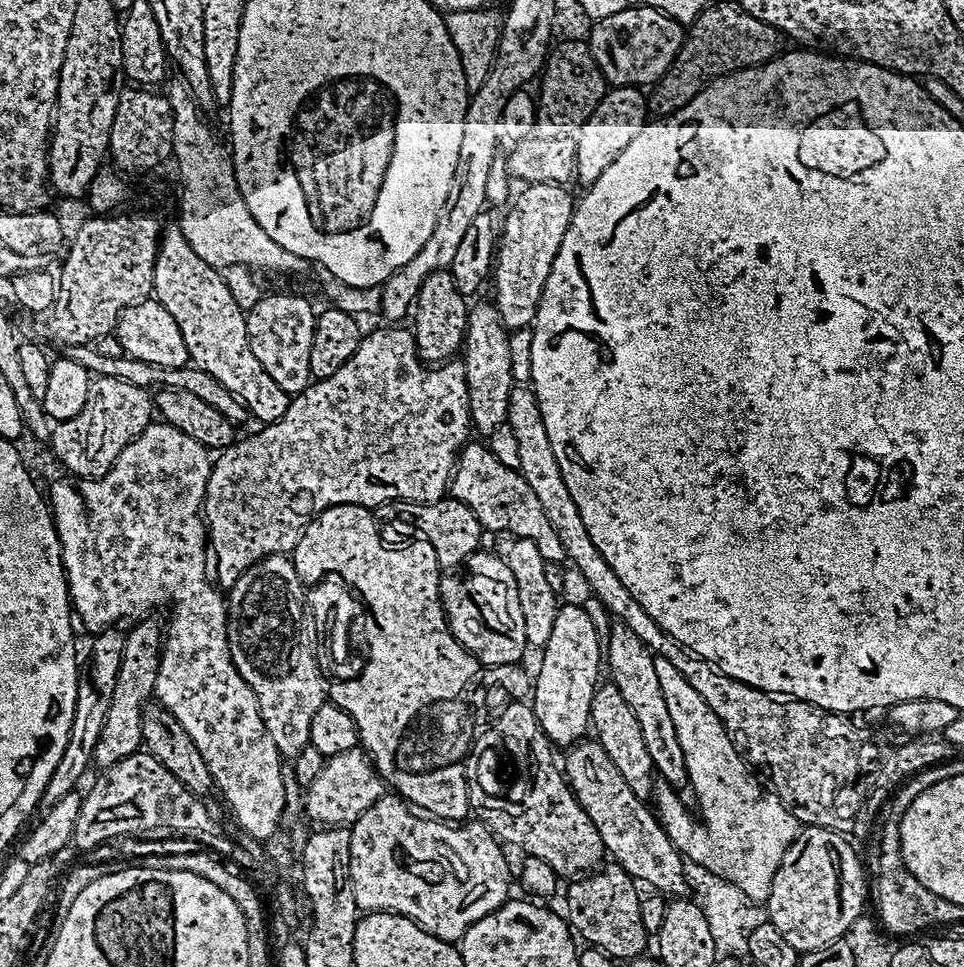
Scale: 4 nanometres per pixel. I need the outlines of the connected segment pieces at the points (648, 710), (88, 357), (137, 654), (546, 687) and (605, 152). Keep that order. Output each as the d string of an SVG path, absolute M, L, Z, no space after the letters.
M621 622L613 624L613 628L611 625L606 632L606 670L608 666L608 672L612 675L609 676L610 683L618 686L618 690L622 690L622 698L626 698L630 710L634 710L634 718L638 718L642 726L642 738L646 741L653 769L658 773L659 779L661 776L668 783L665 785L669 789L687 789L689 782L686 762L682 746L678 742L678 730L674 730L670 709L666 707L662 685L658 683L658 674L654 670L656 656L626 624Z
M69 344L66 348L67 359L80 364L90 374L96 376L113 376L122 378L122 382L130 382L130 386L138 386L145 390L186 390L189 394L195 394L201 402L206 402L209 406L214 406L218 414L222 414L228 421L237 426L243 425L244 419L249 419L250 413L236 397L226 390L226 386L219 384L210 374L195 366L185 366L182 368L167 368L166 366L154 366L142 362L138 358L123 354L116 357L106 357L98 354L98 351L87 344Z
M144 618L129 628L132 629L127 629L120 655L118 682L114 682L114 698L110 698L110 710L106 710L106 722L102 722L102 734L98 734L98 742L92 751L92 764L98 766L97 769L100 770L110 768L122 758L141 751L142 714L146 701L156 691L162 647L161 625L159 628L152 618Z
M564 603L557 609L554 627L544 644L540 674L532 684L532 705L535 716L555 747L569 748L579 743L590 726L590 702L599 683L598 668L602 666L602 640L594 630L583 605Z
M616 86L605 91L604 97L600 99L600 104L590 114L590 118L580 127L580 131L575 133L576 141L576 173L575 179L581 180L584 186L592 184L630 146L634 139L634 134L642 130L646 123L646 96L639 87L636 86Z

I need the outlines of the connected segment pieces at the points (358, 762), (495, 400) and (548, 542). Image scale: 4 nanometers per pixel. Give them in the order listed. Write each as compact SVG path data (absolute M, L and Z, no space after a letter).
M357 746L343 754L327 757L322 774L306 785L305 792L308 793L304 796L304 812L313 820L313 825L350 826L361 814L370 810L378 798L385 796L386 780L377 772L368 753Z
M478 301L468 311L462 363L467 380L468 412L471 414L473 429L475 433L477 431L482 434L481 437L487 438L507 421L514 378L511 374L510 334L500 318L500 312L491 301L476 302Z
M469 442L460 449L456 470L452 474L450 496L474 510L481 529L509 532L509 537L534 542L538 550L542 550L545 561L565 559L562 542L558 542L558 534L554 534L554 526L550 526L550 518L546 518L546 510L542 510L542 502L538 502L534 490L526 486L517 469L502 466L502 462L489 452L487 443Z

